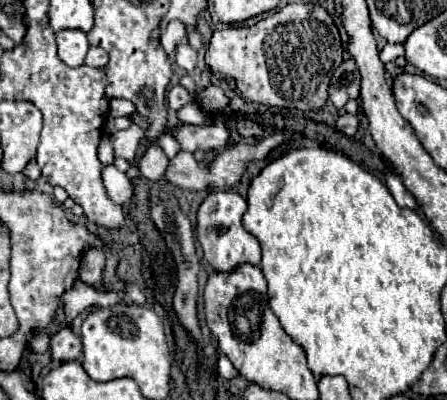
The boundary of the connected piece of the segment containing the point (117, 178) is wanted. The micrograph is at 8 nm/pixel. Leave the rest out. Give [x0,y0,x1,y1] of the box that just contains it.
[103,164,133,204]

